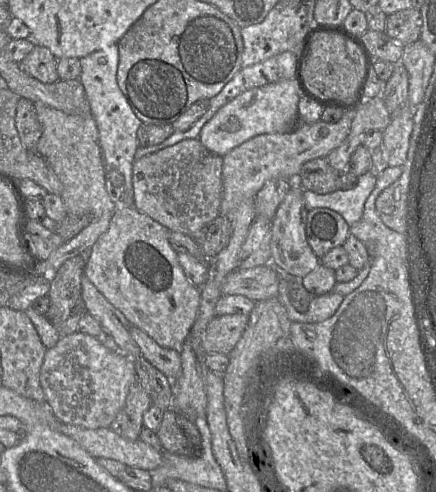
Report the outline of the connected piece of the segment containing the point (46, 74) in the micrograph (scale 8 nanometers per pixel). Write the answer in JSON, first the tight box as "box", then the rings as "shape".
{"box":[19,45,59,83],"shape":[[[35,45],[33,50],[19,63],[20,68],[42,83],[54,83],[59,79],[58,59],[44,46]]]}

